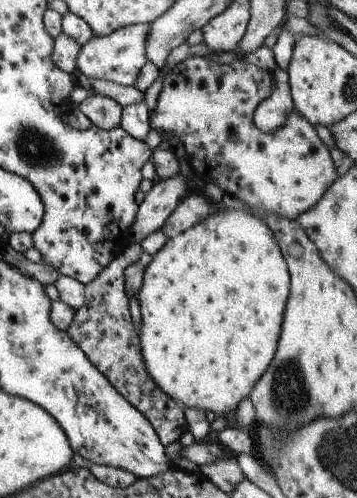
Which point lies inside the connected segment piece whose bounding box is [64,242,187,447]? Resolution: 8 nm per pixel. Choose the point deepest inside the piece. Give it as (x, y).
(102, 328)

